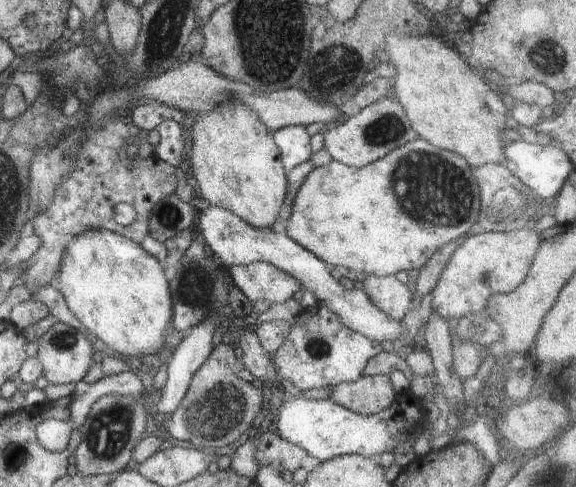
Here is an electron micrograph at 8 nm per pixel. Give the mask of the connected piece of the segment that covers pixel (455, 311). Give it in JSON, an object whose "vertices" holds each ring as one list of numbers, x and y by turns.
{"vertices":[[521,228,511,232,483,232,467,237,443,267,439,281,431,292,431,309,447,322,468,314,483,313,489,297,509,293,525,281,529,267,537,255,540,234,534,229]]}

